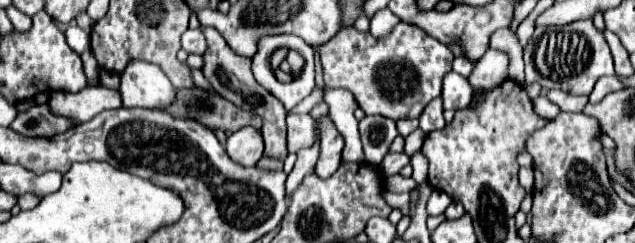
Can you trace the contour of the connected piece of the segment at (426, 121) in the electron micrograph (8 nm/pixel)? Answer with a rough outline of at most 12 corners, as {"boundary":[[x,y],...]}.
{"boundary":[[434,98],[420,114],[420,128],[428,134],[444,128],[442,98]]}

